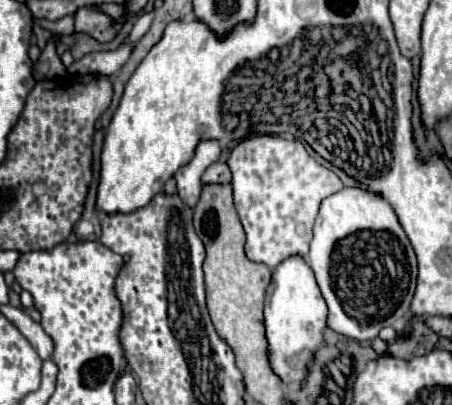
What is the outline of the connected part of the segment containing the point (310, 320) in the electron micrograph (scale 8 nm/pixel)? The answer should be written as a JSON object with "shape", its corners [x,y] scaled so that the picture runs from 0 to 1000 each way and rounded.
{"shape":[[[664,627],[624,642],[606,662],[593,716],[597,726],[588,726],[584,795],[597,859],[597,904],[606,919],[615,919],[615,928],[624,928],[628,948],[650,938],[668,943],[681,919],[677,904],[686,899],[704,854],[717,844],[712,820],[721,810],[721,746],[712,741],[690,662]]]}

